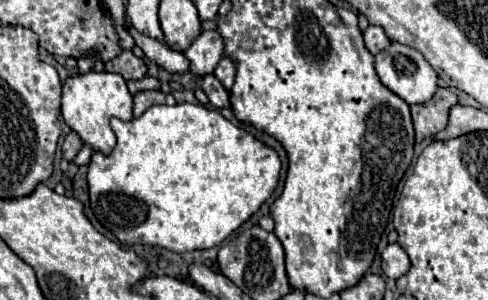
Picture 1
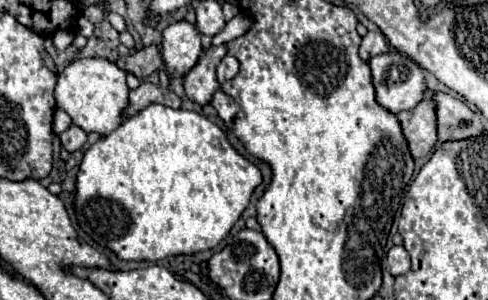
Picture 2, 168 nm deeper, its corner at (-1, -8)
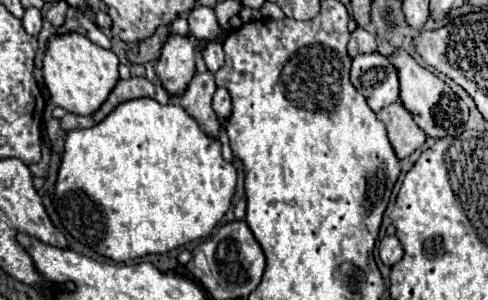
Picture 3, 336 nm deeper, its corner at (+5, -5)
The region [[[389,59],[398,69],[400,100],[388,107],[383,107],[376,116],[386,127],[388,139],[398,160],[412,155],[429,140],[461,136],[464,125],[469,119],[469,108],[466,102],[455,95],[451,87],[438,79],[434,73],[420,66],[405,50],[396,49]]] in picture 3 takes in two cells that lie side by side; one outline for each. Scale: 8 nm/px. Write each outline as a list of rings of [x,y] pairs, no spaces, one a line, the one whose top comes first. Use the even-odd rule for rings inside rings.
[[[396,49],[389,56],[398,69],[400,81],[400,101],[412,113],[416,124],[423,129],[429,140],[435,141],[442,137],[458,137],[463,134],[464,125],[469,119],[469,108],[466,102],[446,85],[444,81],[431,73],[427,68],[420,66],[405,50]]]
[[[400,100],[383,107],[376,116],[384,123],[398,160],[412,155],[429,141],[426,133],[414,121],[412,113],[408,112]]]

